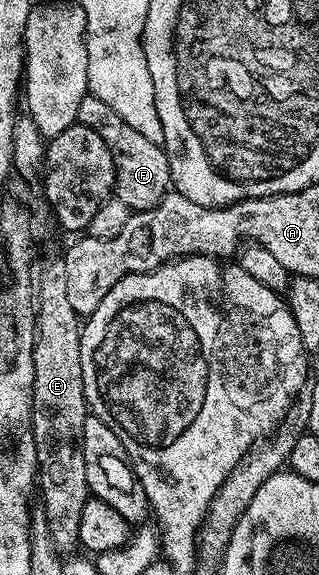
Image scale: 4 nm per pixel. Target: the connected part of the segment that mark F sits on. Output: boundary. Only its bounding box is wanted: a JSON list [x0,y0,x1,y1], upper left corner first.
[76,94,170,212]

